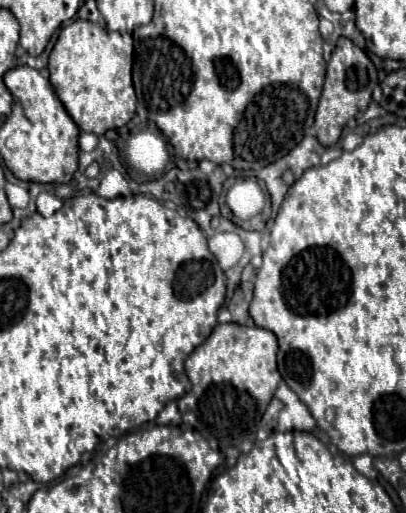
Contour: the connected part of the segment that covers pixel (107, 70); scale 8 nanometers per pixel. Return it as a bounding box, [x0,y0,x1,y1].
[47,19,137,135]

